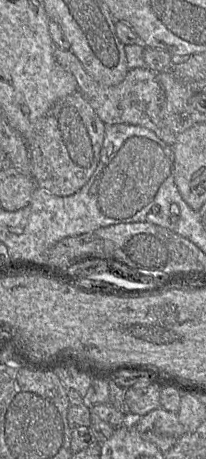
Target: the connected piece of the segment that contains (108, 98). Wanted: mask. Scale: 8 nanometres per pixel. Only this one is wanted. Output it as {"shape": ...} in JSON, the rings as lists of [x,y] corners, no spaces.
{"shape":[[[56,47],[56,61],[70,72],[77,81],[78,90],[95,110],[105,124],[131,124],[153,131],[161,140],[170,146],[176,141],[176,134],[163,124],[160,117],[165,101],[165,93],[158,82],[156,73],[146,67],[131,69],[125,79],[118,85],[105,86],[95,81],[84,69],[79,59],[70,51]]]}

